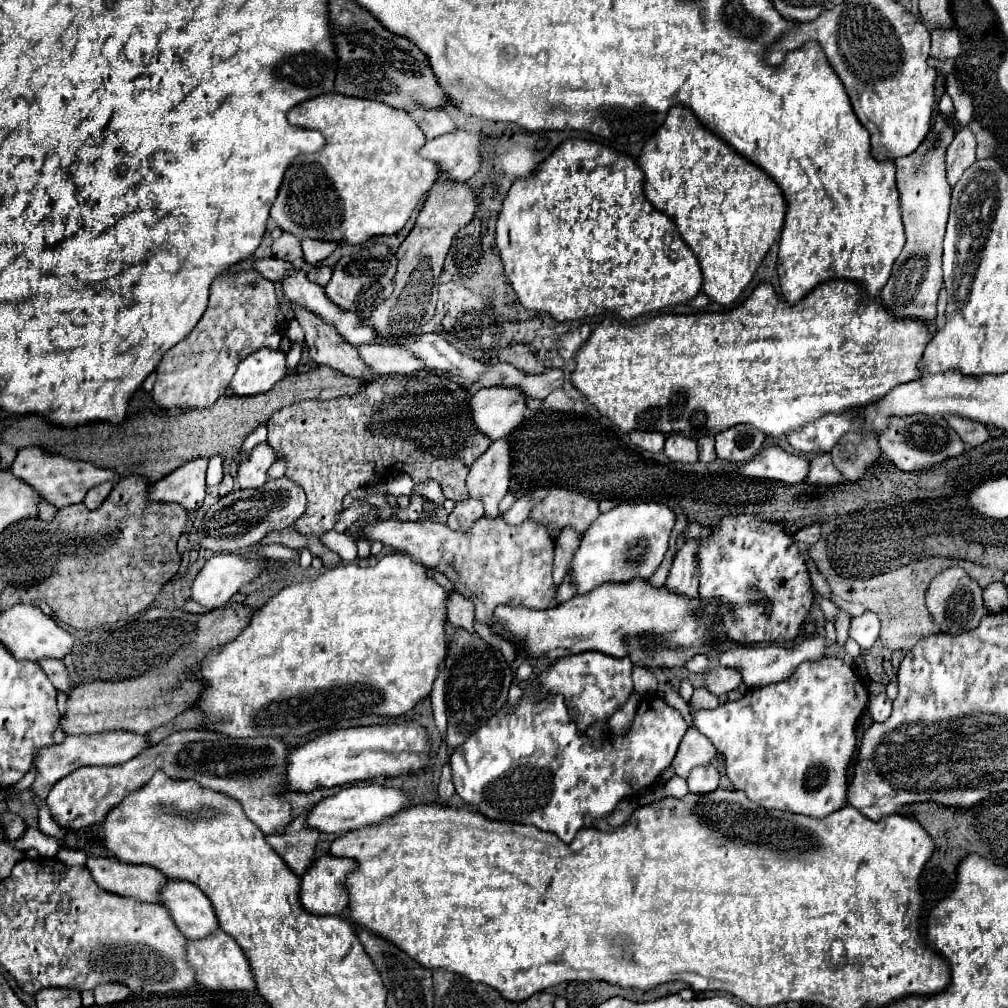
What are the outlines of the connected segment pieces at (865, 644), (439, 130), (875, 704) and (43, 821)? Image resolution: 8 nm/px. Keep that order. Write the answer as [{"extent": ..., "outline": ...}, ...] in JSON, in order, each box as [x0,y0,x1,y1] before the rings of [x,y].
[{"extent":[849,612,879,648],"outline":[[[865,612],[851,620],[849,638],[853,638],[861,648],[871,648],[879,636],[879,620],[873,612]]]},{"extent":[409,106,457,140],"outline":[[[415,106],[415,108],[409,110],[409,114],[419,124],[419,128],[427,136],[427,140],[433,140],[433,138],[437,138],[441,134],[449,134],[449,132],[457,130],[455,122],[451,120],[451,116],[443,108]]]},{"extent":[867,694,891,722],"outline":[[[881,694],[881,696],[869,696],[867,710],[869,710],[869,714],[871,714],[871,718],[875,722],[883,722],[891,714],[891,700],[885,694]]]},{"extent":[39,804,63,844],"outline":[[[41,804],[39,806],[39,830],[45,834],[45,836],[51,836],[55,838],[59,844],[63,844],[63,830],[55,824],[55,820],[49,816],[49,810],[47,810],[47,804]]]}]

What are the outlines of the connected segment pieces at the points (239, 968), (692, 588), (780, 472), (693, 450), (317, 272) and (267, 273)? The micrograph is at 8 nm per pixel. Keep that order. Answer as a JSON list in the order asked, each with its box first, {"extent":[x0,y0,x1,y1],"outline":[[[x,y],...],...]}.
[{"extent":[185,930,255,992],"outline":[[[215,930],[213,934],[199,938],[199,940],[187,940],[185,954],[199,984],[213,988],[213,990],[225,990],[225,992],[255,992],[251,966],[241,946],[223,930]]]},{"extent":[665,540,699,598],"outline":[[[687,540],[673,560],[671,572],[665,580],[669,592],[697,598],[699,586],[699,564],[697,564],[697,540]]]},{"extent":[737,446,809,484],"outline":[[[779,446],[765,448],[751,462],[737,468],[743,476],[781,480],[785,484],[803,482],[809,474],[809,458],[789,454]]]},{"extent":[665,436,697,464],"outline":[[[669,436],[665,442],[665,454],[673,462],[695,464],[697,462],[697,444],[695,440],[685,440],[685,436]]]},{"extent":[309,266,331,286],"outline":[[[313,266],[309,270],[309,280],[317,282],[319,286],[325,286],[329,282],[329,278],[331,278],[331,268],[327,268],[327,266]]]},{"extent":[255,258,291,282],"outline":[[[261,258],[261,260],[255,262],[255,270],[271,282],[281,282],[283,272],[289,270],[289,268],[291,268],[289,262],[283,262],[283,260],[277,260],[277,258]]]}]

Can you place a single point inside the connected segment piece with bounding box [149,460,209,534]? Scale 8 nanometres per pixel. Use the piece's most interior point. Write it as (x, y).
(185, 486)

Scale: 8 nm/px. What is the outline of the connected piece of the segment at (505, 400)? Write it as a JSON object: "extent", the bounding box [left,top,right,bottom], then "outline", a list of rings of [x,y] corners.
{"extent":[467,388,527,440],"outline":[[[483,388],[469,394],[467,408],[473,424],[481,434],[491,440],[505,438],[511,434],[527,414],[527,396],[521,396],[517,388]]]}

